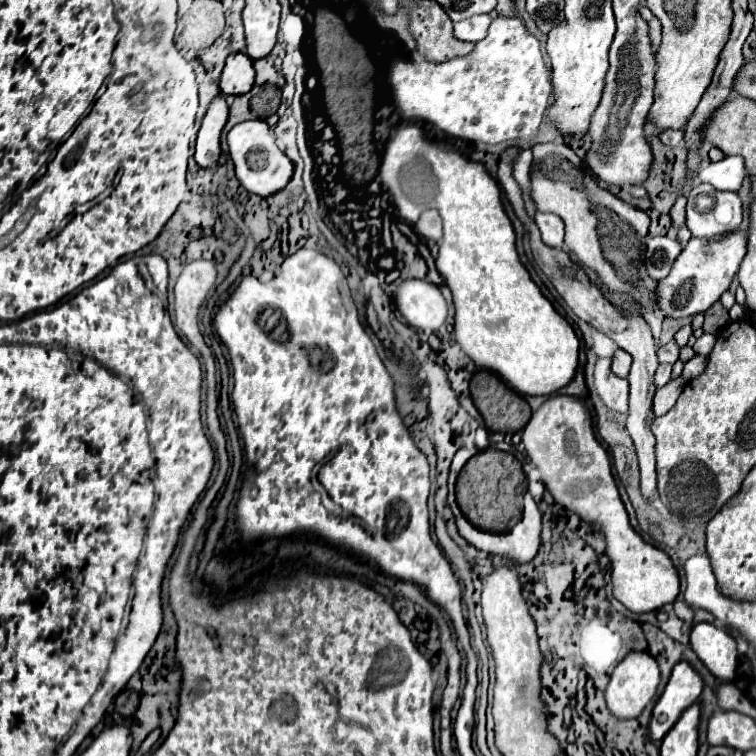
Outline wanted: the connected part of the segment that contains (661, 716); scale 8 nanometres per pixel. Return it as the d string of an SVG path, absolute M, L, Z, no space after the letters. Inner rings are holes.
M679 662L673 668L673 674L657 700L651 722L649 722L649 740L653 744L661 742L661 738L671 730L671 726L679 720L683 710L697 702L703 690L701 676L687 662Z

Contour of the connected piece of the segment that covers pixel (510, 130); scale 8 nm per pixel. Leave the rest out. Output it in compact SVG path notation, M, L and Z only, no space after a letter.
M503 16L493 20L487 38L467 56L443 64L395 60L391 84L405 118L431 122L449 136L483 144L533 144L551 94L539 40L527 32L521 18Z

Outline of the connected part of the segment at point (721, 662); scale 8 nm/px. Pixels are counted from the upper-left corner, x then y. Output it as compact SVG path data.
M701 622L691 630L691 648L699 660L721 682L733 682L737 672L737 646L735 638L715 624Z

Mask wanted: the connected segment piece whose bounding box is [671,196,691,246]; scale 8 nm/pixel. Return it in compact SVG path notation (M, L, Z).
M679 196L677 198L677 202L675 202L675 206L671 208L671 224L673 224L673 228L679 232L679 236L677 236L677 240L685 246L687 244L687 240L691 238L691 234L689 234L689 230L687 230L687 226L685 226L685 196Z

